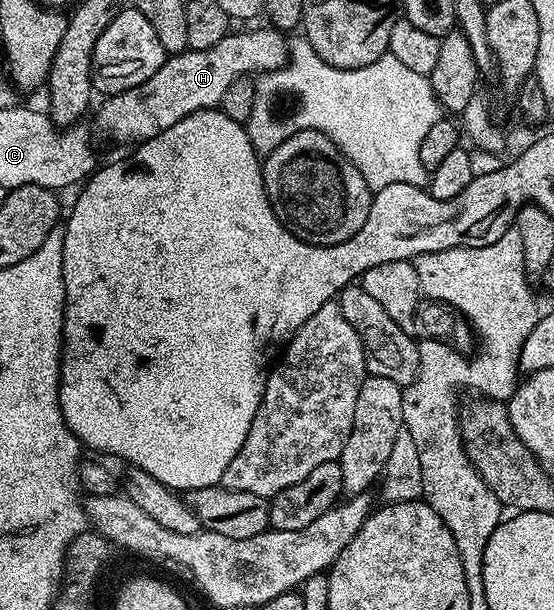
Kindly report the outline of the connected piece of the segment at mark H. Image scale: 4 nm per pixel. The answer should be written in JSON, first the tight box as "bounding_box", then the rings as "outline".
{"bounding_box":[97,26,289,143],"outline":[[[264,26],[258,31],[234,30],[211,49],[188,50],[179,55],[168,56],[163,66],[150,79],[143,81],[143,85],[135,85],[100,100],[101,108],[97,111],[98,129],[117,143],[144,143],[146,139],[163,133],[163,129],[171,129],[175,121],[183,121],[183,117],[191,113],[216,108],[223,93],[231,89],[236,79],[249,77],[254,73],[278,71],[288,60],[289,43],[276,27]]]}

